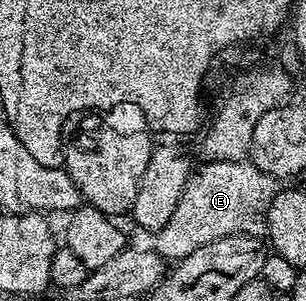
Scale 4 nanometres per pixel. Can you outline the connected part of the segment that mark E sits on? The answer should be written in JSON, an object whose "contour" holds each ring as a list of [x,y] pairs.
{"contour":[[[206,161],[190,173],[170,221],[155,234],[154,249],[162,259],[176,262],[219,238],[260,237],[266,233],[266,214],[278,191],[278,179],[259,170],[252,161]]]}

